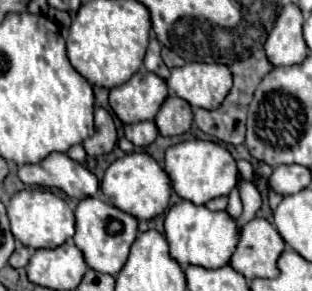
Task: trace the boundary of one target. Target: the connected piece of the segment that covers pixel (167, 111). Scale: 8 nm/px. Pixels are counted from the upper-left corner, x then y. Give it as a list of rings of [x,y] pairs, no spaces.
[[[169,95],[165,99],[163,107],[159,109],[155,117],[155,125],[159,133],[165,137],[187,133],[191,127],[191,121],[193,121],[193,111],[189,103],[185,103],[185,99],[175,97],[175,95]]]

